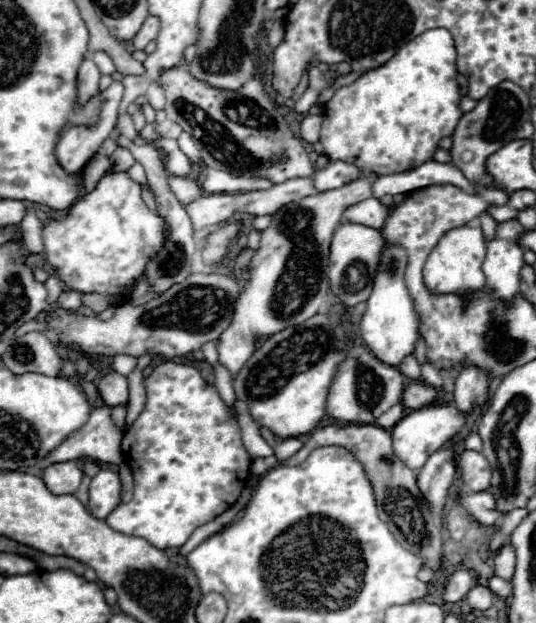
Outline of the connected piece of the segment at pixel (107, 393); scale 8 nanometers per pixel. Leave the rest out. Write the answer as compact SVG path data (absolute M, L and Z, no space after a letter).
M117 372L107 374L99 382L99 392L101 392L101 398L107 406L127 406L127 402L129 402L127 378Z

